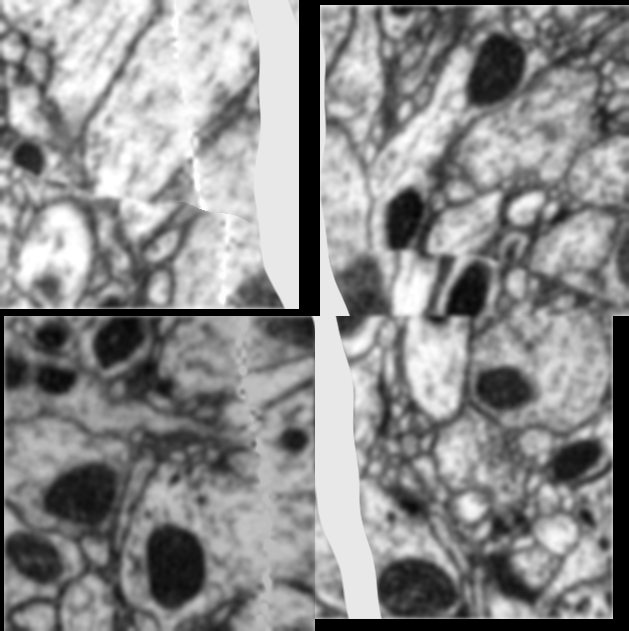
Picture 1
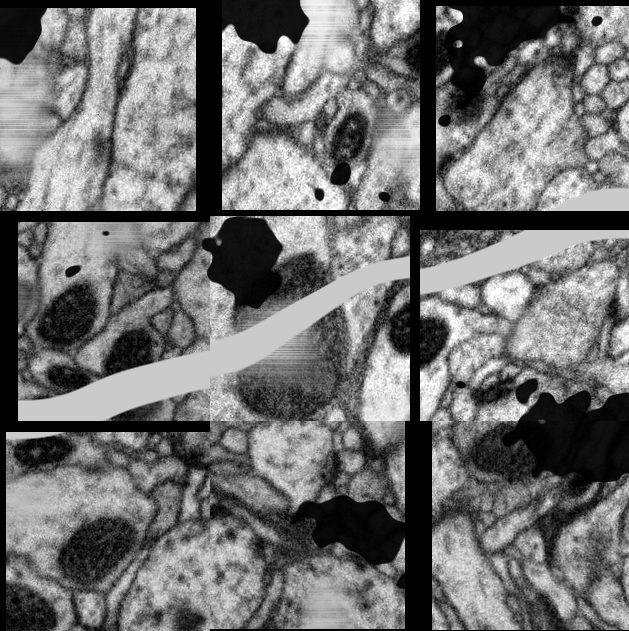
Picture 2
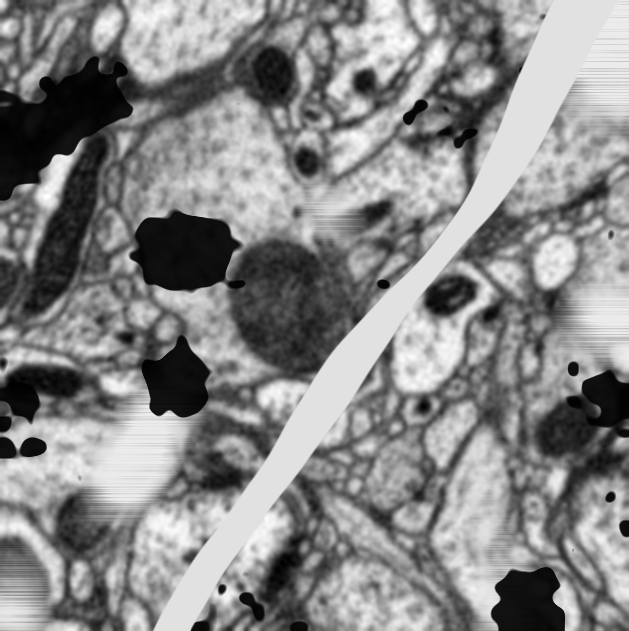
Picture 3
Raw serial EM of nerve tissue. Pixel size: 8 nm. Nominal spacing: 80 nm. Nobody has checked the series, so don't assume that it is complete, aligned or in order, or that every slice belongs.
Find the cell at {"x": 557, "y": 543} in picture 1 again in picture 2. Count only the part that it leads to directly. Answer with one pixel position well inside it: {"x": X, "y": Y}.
{"x": 563, "y": 602}

